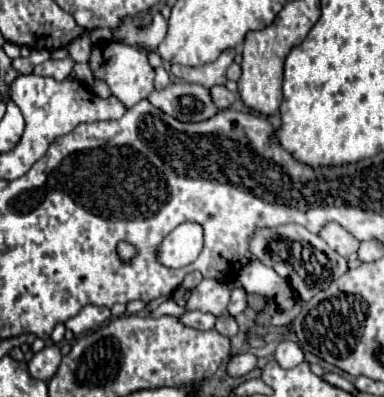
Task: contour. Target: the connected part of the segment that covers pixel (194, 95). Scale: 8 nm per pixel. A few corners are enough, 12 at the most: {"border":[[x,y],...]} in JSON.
{"border":[[169,83],[149,103],[179,121],[217,113],[209,91]]}

